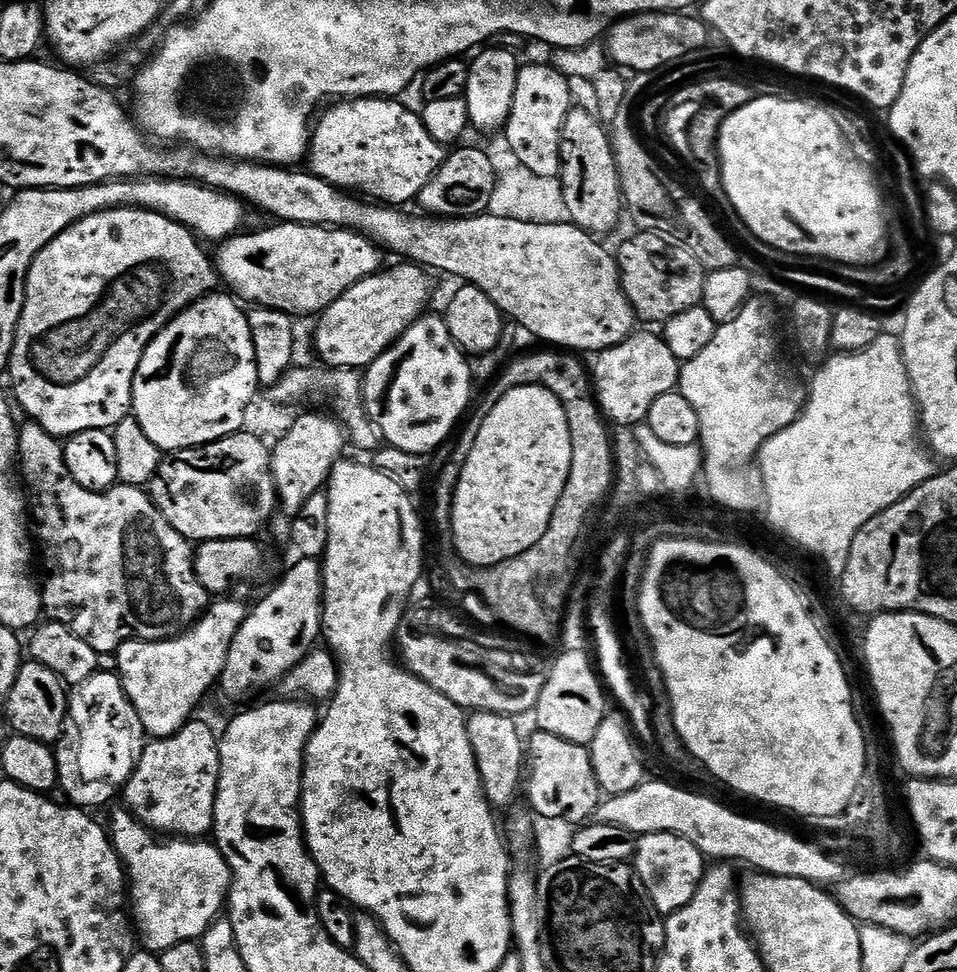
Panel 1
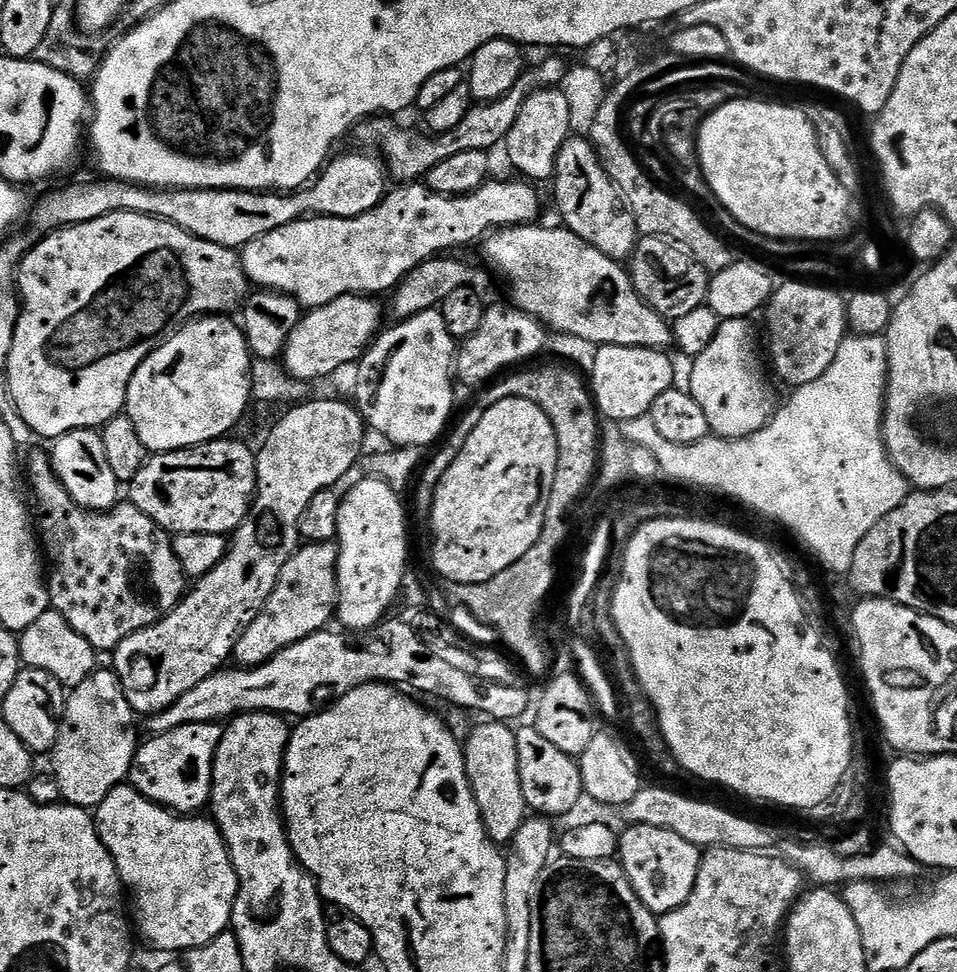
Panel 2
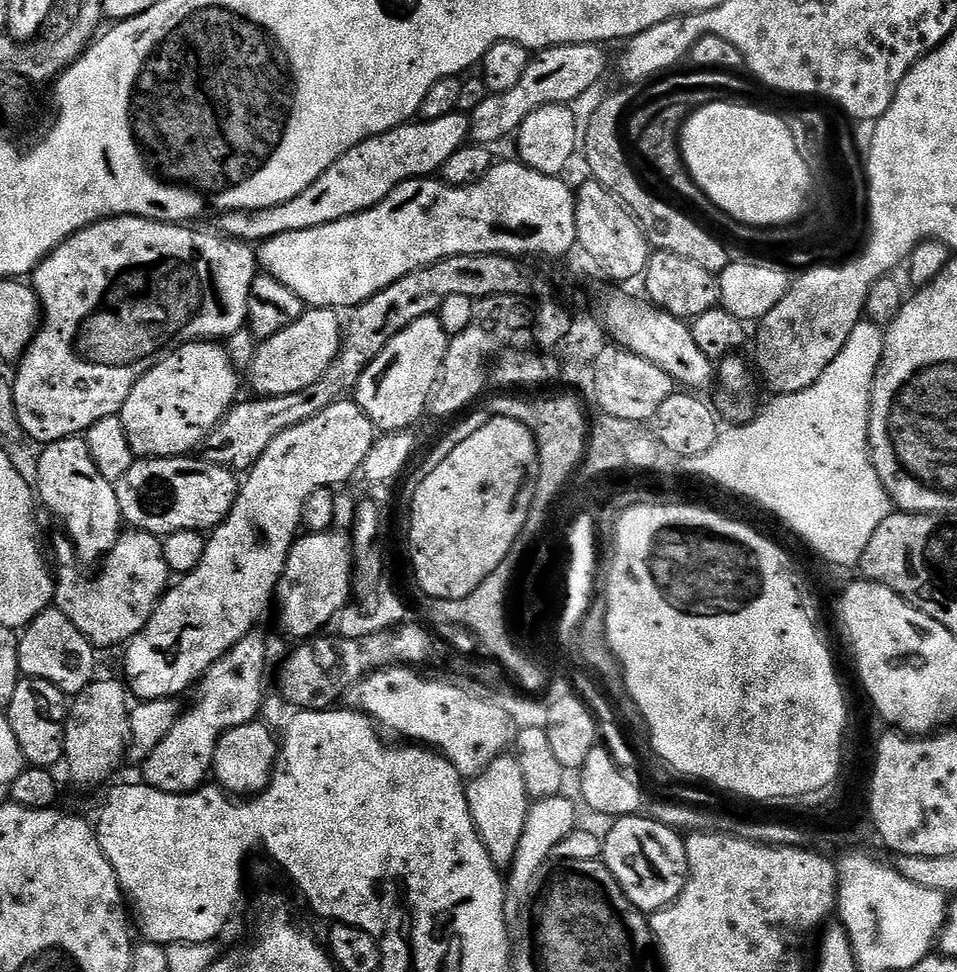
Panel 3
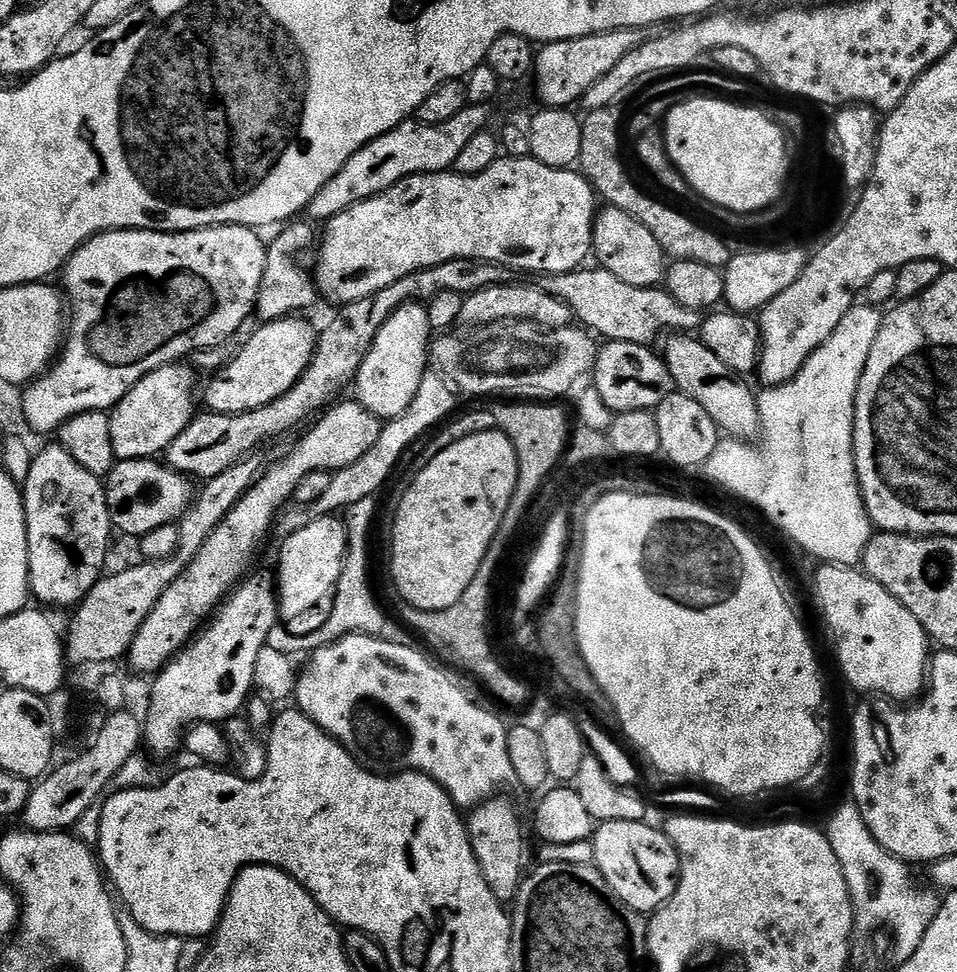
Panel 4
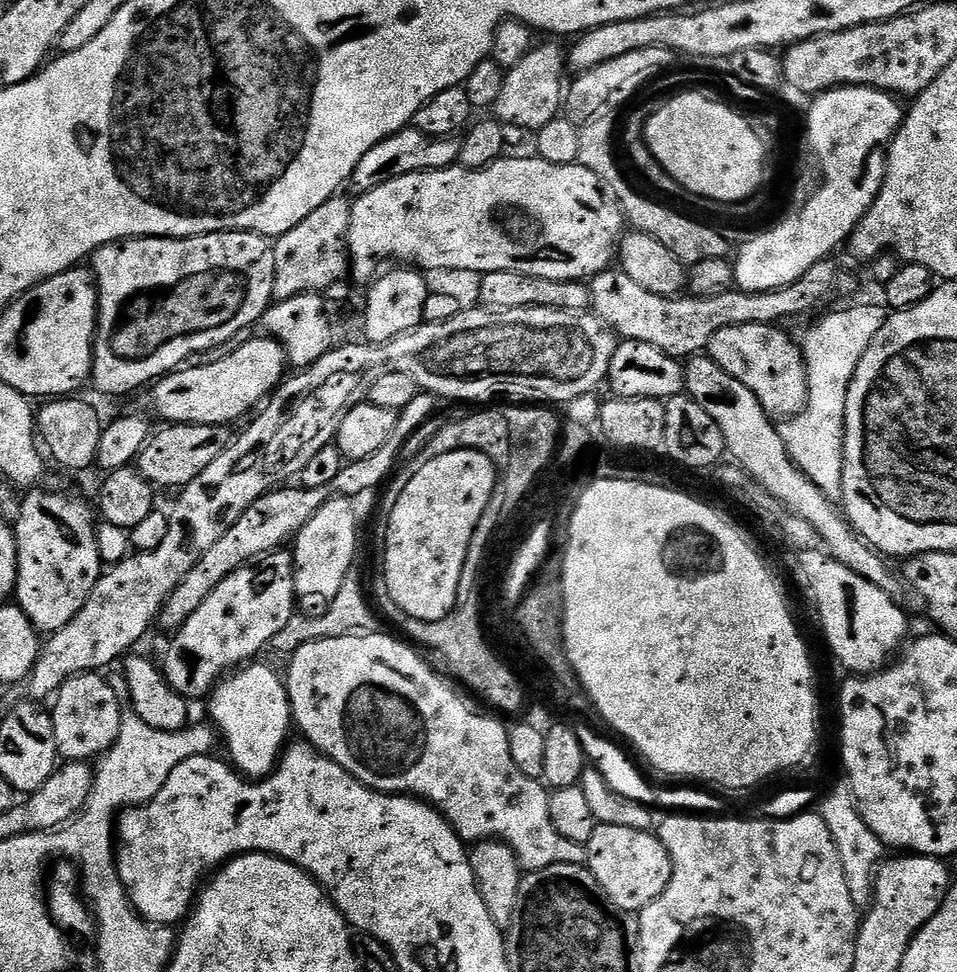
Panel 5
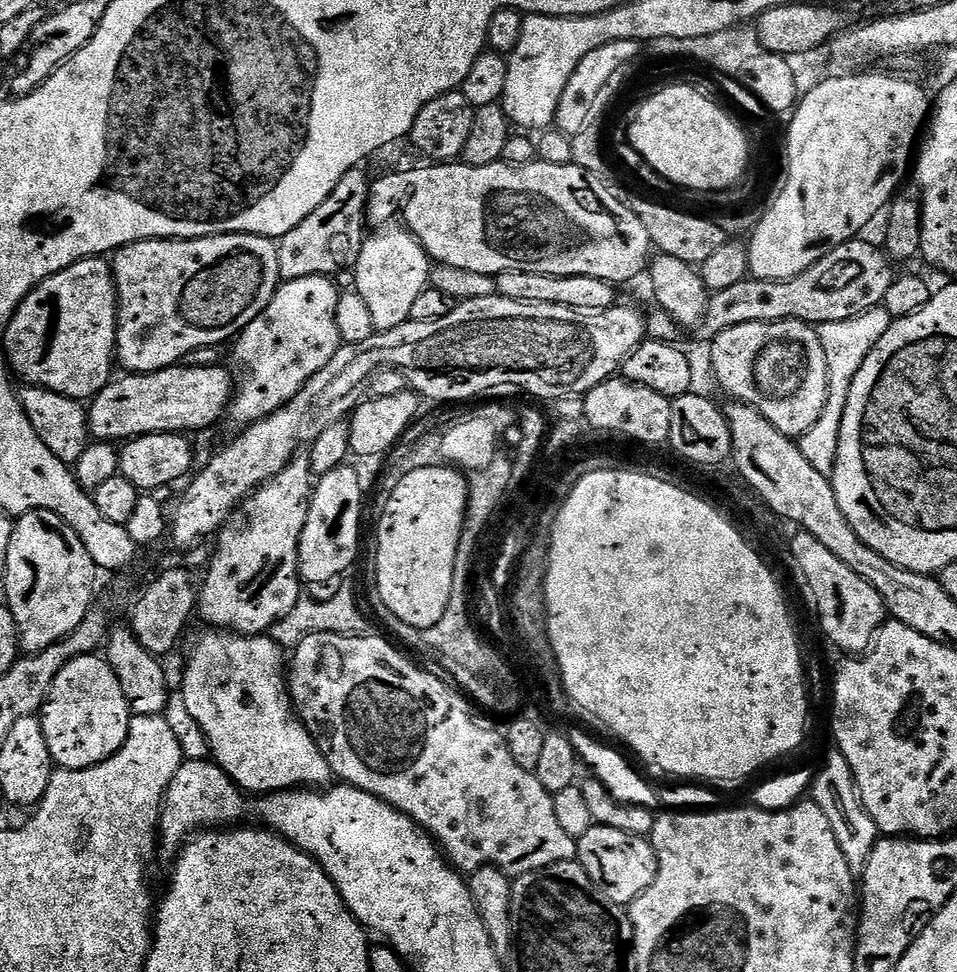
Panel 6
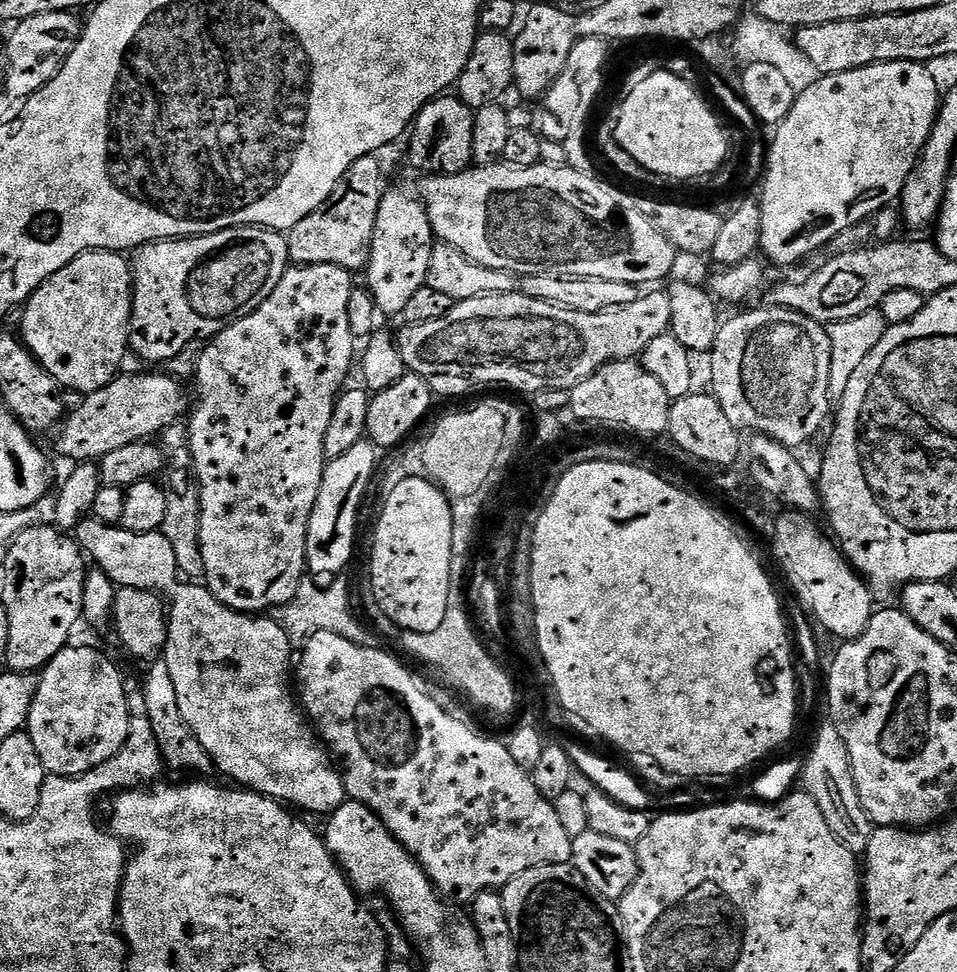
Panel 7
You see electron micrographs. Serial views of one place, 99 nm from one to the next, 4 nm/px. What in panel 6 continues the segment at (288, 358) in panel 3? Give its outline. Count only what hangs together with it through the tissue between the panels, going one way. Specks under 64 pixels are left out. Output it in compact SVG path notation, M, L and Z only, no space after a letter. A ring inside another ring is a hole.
M173 366L157 372L124 374L121 375L121 380L113 379L90 401L88 408L89 433L100 442L127 442L133 440L135 436L158 434L159 432L193 434L192 432L200 432L203 428L214 427L220 419L223 421L234 395L231 374L226 369L220 368L221 366L184 367Z

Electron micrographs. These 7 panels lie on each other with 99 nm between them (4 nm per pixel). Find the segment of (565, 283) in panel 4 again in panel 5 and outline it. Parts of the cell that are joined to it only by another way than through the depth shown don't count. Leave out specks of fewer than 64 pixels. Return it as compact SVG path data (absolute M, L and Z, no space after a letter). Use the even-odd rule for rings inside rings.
M835 259L819 260L798 282L794 282L785 288L778 290L766 290L765 292L741 292L733 286L726 294L714 294L713 296L694 296L681 294L679 296L663 296L662 294L650 294L650 290L642 290L630 274L620 271L619 267L610 266L606 271L591 277L590 291L592 293L591 311L599 316L603 324L608 325L616 333L620 340L633 340L634 342L646 342L646 346L658 346L662 354L681 362L689 358L701 355L707 349L710 338L718 334L718 330L726 330L730 326L746 326L747 324L774 324L779 325L780 320L788 320L791 316L798 316L802 312L808 312L827 300L836 300L843 292L852 288L852 276L840 264L835 264Z

